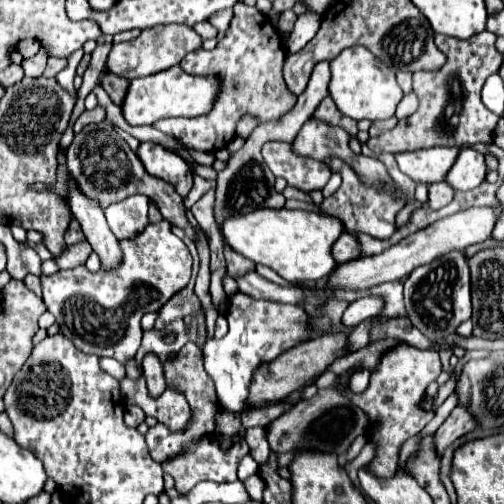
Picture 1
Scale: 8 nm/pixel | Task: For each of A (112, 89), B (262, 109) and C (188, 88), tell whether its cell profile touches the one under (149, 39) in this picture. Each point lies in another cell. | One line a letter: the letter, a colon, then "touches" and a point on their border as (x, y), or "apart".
A: touches (118, 75)
B: touches (188, 54)
C: touches (154, 72)

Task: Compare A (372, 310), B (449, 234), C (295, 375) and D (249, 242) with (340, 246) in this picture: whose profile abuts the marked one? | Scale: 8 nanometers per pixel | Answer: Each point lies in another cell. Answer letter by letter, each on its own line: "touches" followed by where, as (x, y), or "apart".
A: apart
B: touches (348, 260)
C: apart
D: touches (331, 249)

